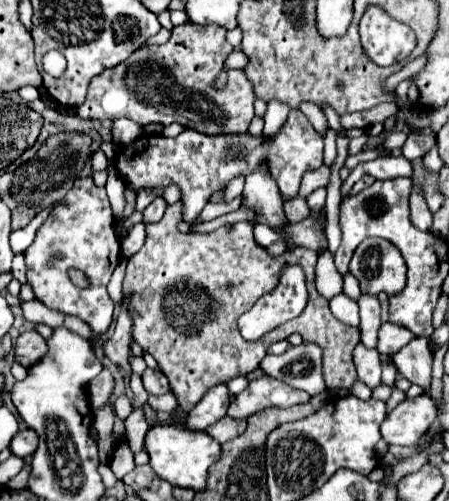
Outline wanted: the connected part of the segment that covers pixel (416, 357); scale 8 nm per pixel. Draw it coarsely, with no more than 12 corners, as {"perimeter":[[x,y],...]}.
{"perimeter":[[413,337],[393,355],[401,375],[429,395],[429,339]]}

